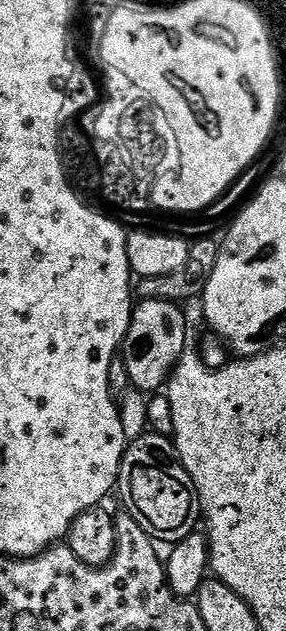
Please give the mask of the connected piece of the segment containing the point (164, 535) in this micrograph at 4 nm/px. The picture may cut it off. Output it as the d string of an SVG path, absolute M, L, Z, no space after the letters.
M146 431L126 446L117 491L121 493L124 508L154 542L177 544L193 533L200 522L197 488L190 473L181 465L177 445L166 434Z

